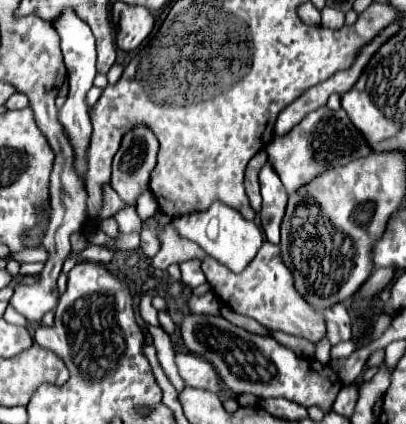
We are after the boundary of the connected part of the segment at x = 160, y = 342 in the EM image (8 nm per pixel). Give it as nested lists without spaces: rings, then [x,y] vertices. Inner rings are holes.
[[[146,325],[148,333],[153,336],[153,346],[157,348],[157,356],[159,356],[159,362],[165,370],[165,374],[169,376],[171,384],[177,388],[177,392],[181,388],[185,388],[185,382],[181,380],[179,372],[177,372],[177,364],[175,364],[175,352],[173,352],[173,346],[171,346],[171,340],[169,340],[169,334],[165,330],[161,330],[161,327],[153,327]]]

